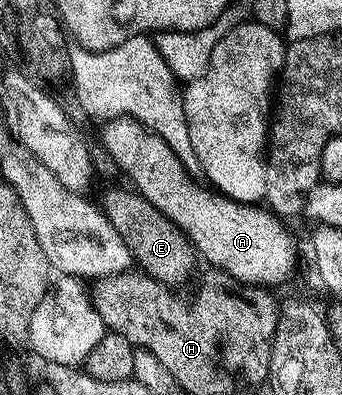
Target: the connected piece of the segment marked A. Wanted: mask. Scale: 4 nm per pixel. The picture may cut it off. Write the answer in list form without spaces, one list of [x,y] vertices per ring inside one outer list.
[[[112,116],[106,121],[103,128],[103,148],[111,155],[116,169],[124,177],[132,180],[134,191],[138,192],[161,214],[165,214],[191,240],[191,247],[200,257],[203,256],[211,263],[212,269],[227,272],[235,280],[240,280],[248,286],[272,286],[287,280],[291,276],[291,259],[295,252],[291,249],[291,232],[286,228],[284,221],[274,212],[259,204],[242,204],[231,200],[222,192],[208,186],[198,184],[192,173],[183,167],[180,156],[173,154],[173,150],[155,132],[151,132],[139,120],[131,116]]]

